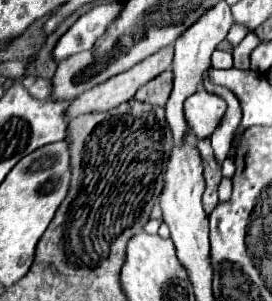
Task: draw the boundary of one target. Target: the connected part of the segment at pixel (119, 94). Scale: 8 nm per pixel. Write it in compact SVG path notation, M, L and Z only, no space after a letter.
M167 46L153 56L145 58L143 62L135 64L131 70L105 80L103 84L83 92L75 102L69 106L69 118L87 112L103 112L111 110L111 106L119 106L135 96L135 92L157 74L171 68L173 62L173 46Z

